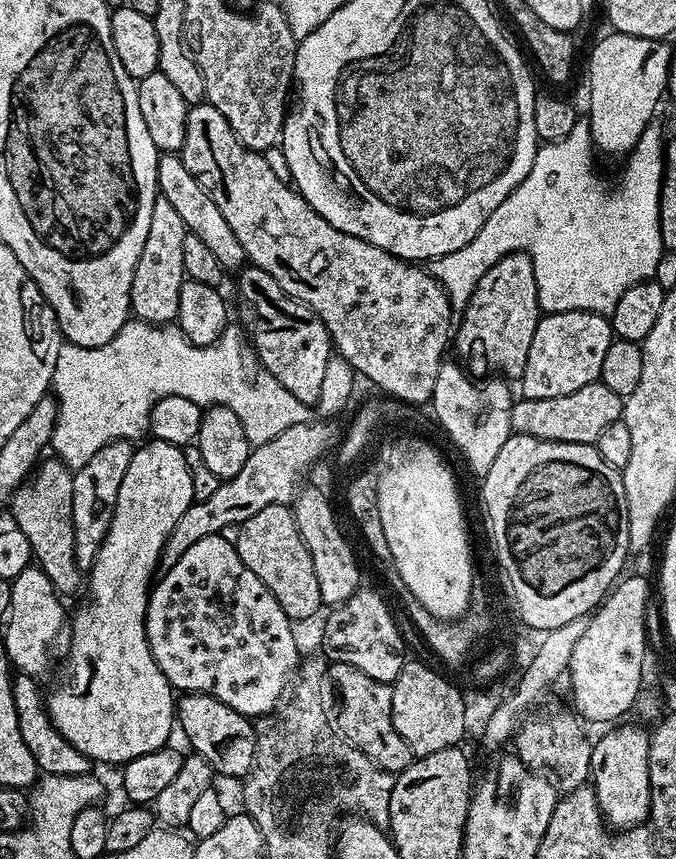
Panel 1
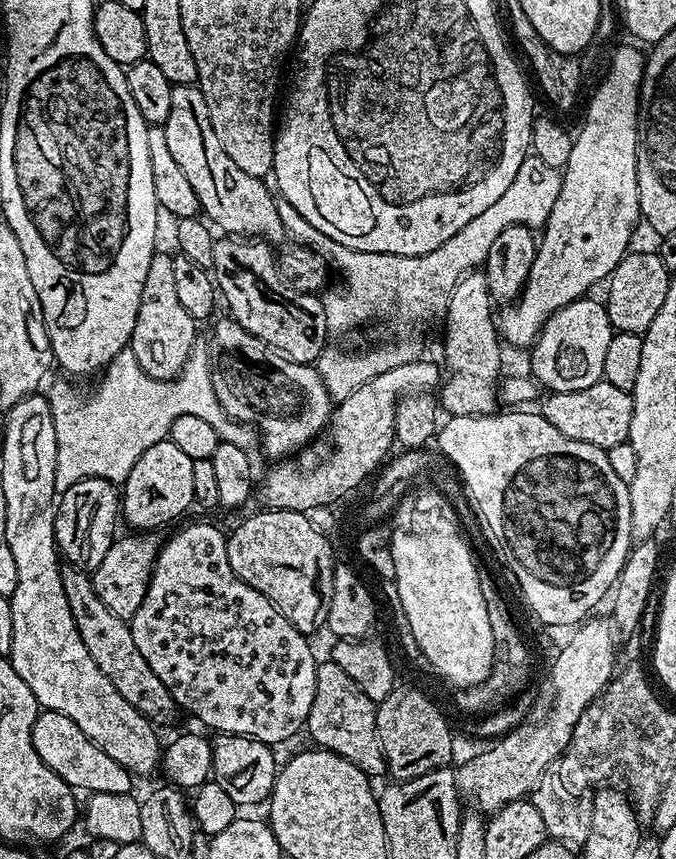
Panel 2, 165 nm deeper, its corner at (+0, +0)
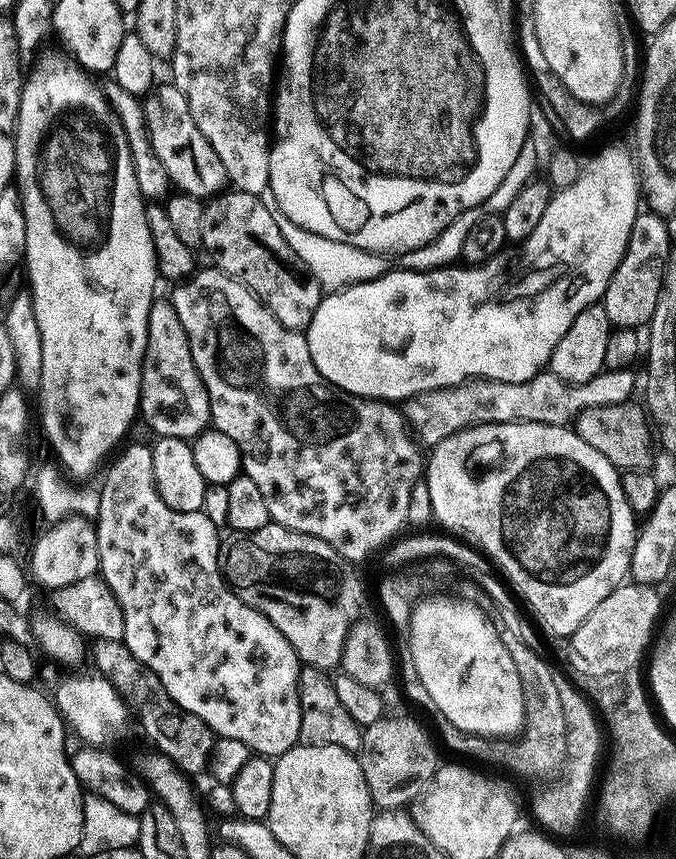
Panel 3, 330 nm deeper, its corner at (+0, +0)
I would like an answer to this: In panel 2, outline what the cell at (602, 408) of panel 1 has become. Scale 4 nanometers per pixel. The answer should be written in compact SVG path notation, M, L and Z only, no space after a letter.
M601 379L594 386L586 386L586 390L548 392L545 397L538 404L540 415L550 422L550 426L554 426L554 430L566 434L566 438L574 438L605 450L628 443L630 418L634 418L631 392L618 390L618 386L610 386L610 382Z

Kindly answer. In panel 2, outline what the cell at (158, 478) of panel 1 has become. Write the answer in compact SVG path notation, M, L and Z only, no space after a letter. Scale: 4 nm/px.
M169 438L150 446L134 470L124 479L122 485L122 516L133 524L136 530L160 530L163 524L176 520L188 507L194 504L193 460L186 458L178 446Z

